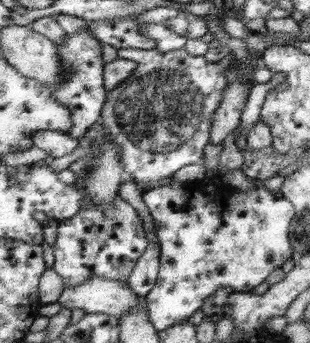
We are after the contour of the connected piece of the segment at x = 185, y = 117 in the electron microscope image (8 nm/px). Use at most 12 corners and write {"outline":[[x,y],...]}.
{"outline":[[117,49],[138,68],[100,123],[125,173],[191,164],[225,91],[220,61]]}

